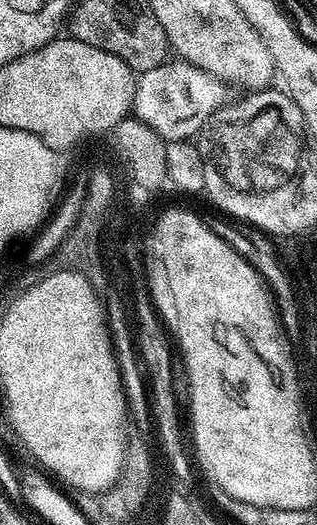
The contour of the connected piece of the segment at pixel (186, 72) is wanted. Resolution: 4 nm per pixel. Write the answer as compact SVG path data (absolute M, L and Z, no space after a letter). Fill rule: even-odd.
M166 60L147 72L137 74L133 97L132 113L166 143L192 139L201 131L202 124L227 102L224 82L189 62L174 61Z

